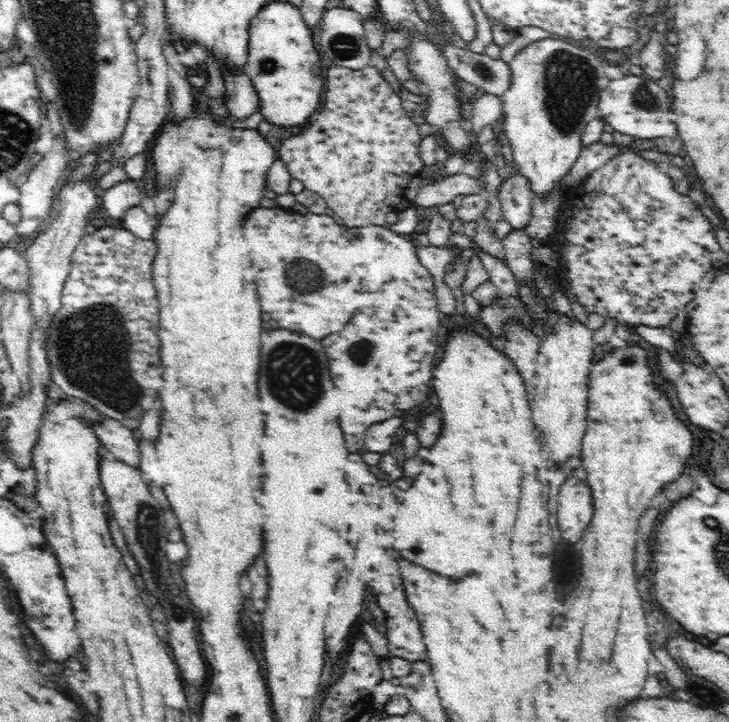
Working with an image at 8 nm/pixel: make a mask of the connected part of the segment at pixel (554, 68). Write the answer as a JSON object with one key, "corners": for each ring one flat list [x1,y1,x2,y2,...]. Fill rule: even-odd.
{"corners":[[554,36,529,43,519,50,509,63,511,84,501,97,504,115,503,131,512,146,512,156,518,174,526,178,530,192,540,200,546,200,550,192,560,184,560,180,570,172,570,168,582,151,582,131,586,124,599,118,598,104,602,90,606,90,606,62,595,52,579,44,554,39]]}

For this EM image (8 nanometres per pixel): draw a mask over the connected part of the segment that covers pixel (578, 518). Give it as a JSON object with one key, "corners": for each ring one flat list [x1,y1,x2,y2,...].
{"corners":[[568,476,558,492,558,528,562,540,576,545,576,540,589,525,593,501,585,480]]}

